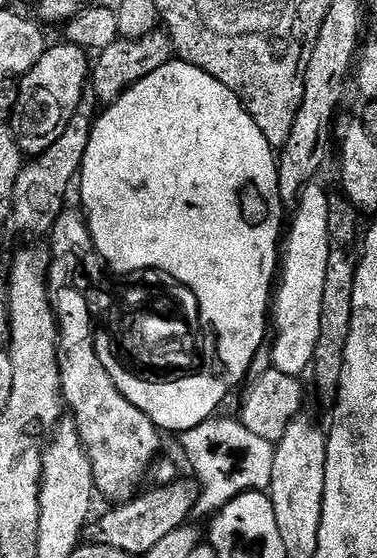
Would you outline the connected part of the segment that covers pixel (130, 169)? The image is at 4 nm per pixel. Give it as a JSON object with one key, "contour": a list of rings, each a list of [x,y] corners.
{"contour":[[[172,61],[165,64],[161,69],[149,73],[149,77],[134,83],[121,98],[110,104],[104,111],[107,112],[104,115],[102,112],[96,118],[95,127],[91,130],[89,149],[85,149],[83,158],[83,170],[77,176],[77,191],[79,187],[79,195],[83,198],[81,207],[86,214],[87,227],[91,230],[99,258],[104,264],[115,263],[119,271],[131,271],[131,267],[167,267],[167,271],[179,275],[183,283],[191,283],[191,287],[195,287],[195,292],[199,295],[199,303],[203,303],[203,323],[207,323],[207,344],[209,344],[213,362],[200,379],[190,379],[190,381],[175,383],[168,387],[151,387],[148,383],[138,383],[133,376],[127,375],[127,371],[119,367],[119,359],[115,359],[115,347],[111,344],[111,339],[98,334],[95,336],[97,357],[101,357],[101,365],[105,365],[109,377],[113,377],[113,385],[117,385],[121,394],[130,403],[137,405],[137,409],[141,409],[145,417],[152,419],[160,432],[182,433],[201,425],[218,412],[215,410],[226,401],[231,387],[237,386],[243,378],[248,378],[253,357],[257,357],[257,353],[264,350],[265,340],[269,335],[269,308],[273,303],[273,288],[277,283],[277,268],[281,263],[281,236],[285,231],[285,219],[283,223],[285,204],[279,192],[277,155],[269,145],[269,141],[265,141],[265,133],[257,129],[257,121],[249,117],[241,100],[229,89],[225,89],[221,81],[217,81],[209,73],[197,69],[191,63]]]}

